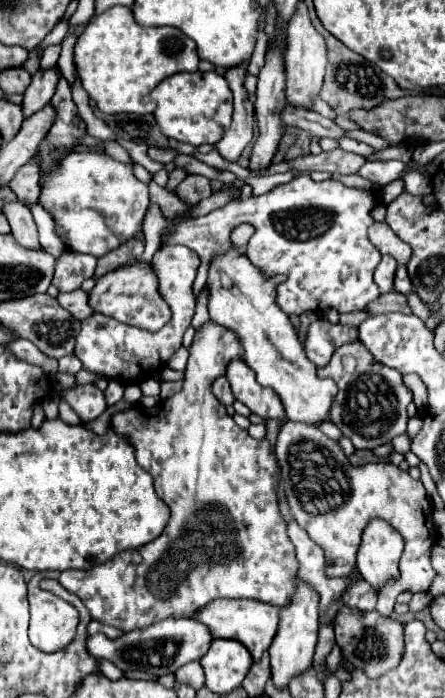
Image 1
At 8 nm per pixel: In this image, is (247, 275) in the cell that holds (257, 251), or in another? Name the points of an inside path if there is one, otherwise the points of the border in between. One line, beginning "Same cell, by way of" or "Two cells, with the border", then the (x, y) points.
Two cells, with the border (245, 248), (245, 253), (250, 258), (252, 265), (256, 266), (256, 269), (259, 269), (260, 273), (264, 274), (264, 277), (279, 279)

